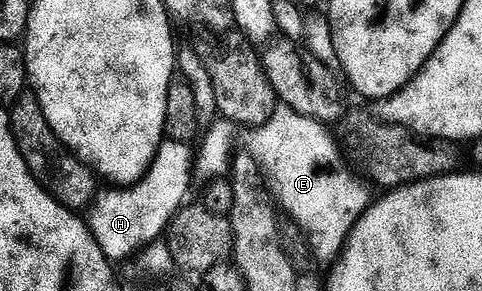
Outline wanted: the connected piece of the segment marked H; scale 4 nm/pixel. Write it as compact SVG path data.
M162 141L149 170L138 182L124 188L102 189L92 200L87 210L89 230L111 260L119 262L135 250L144 251L168 229L174 214L188 199L189 174L191 178L195 166L194 151L189 149L187 142Z

